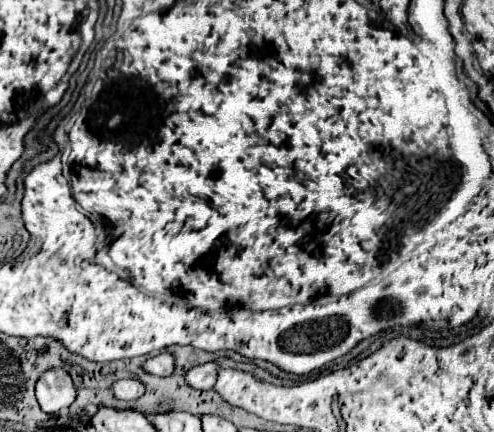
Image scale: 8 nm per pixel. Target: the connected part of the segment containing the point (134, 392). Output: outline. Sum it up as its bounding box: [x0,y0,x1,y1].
[113,378,145,400]

